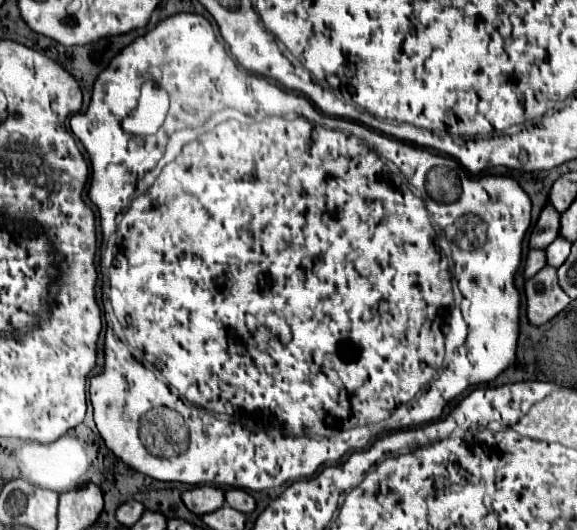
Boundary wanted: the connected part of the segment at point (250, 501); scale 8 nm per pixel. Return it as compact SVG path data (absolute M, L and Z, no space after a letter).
M229 489L227 491L227 505L237 511L243 511L243 513L253 513L257 507L257 501L243 489Z

